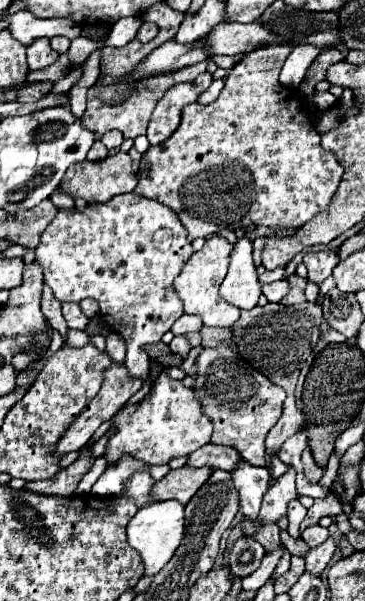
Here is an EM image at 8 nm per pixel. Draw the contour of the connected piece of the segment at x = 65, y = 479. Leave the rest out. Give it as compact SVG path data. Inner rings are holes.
M82 448L80 450L80 458L76 462L72 462L68 468L60 470L56 476L42 480L42 482L30 482L26 484L22 490L28 492L36 492L36 494L44 494L44 496L72 496L80 478L92 468L94 464L94 456L90 452L90 448Z

